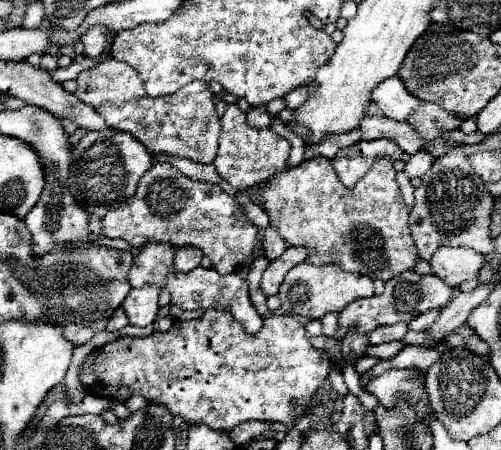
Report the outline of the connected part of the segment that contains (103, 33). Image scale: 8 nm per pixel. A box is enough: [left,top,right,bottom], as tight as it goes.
[81,25,107,57]

